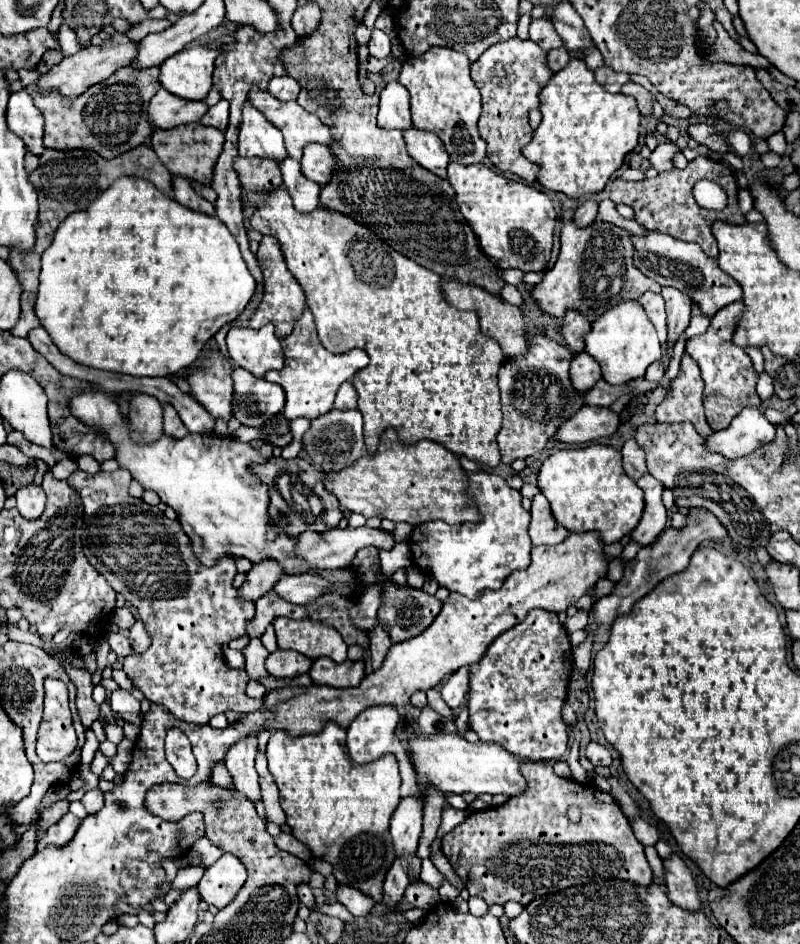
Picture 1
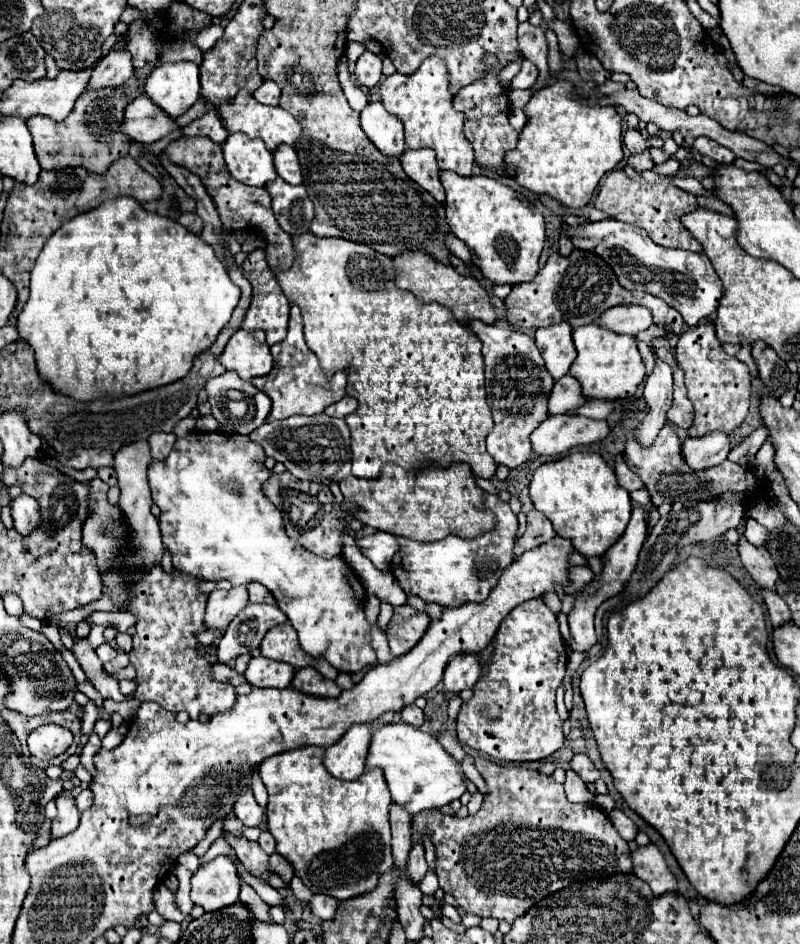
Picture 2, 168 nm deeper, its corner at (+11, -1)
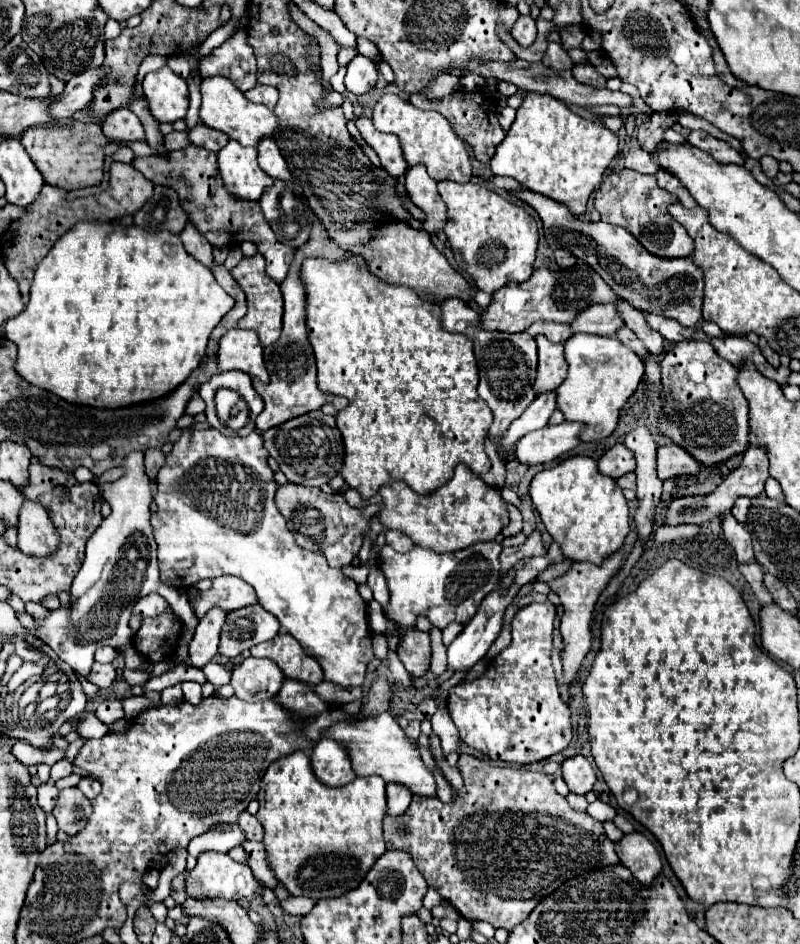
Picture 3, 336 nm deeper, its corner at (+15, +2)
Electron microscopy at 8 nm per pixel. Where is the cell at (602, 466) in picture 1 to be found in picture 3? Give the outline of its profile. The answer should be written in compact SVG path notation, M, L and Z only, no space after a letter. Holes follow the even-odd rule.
M571 456L535 474L529 494L547 532L559 544L563 556L573 562L591 562L599 566L613 550L623 546L629 534L627 500L617 482L597 470L593 458Z

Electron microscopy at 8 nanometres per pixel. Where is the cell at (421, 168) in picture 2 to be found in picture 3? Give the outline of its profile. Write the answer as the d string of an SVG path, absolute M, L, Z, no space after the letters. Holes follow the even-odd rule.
M415 166L407 170L405 188L411 202L425 214L423 228L429 234L437 234L439 230L443 230L447 222L447 206L437 192L437 182L427 174L425 166Z

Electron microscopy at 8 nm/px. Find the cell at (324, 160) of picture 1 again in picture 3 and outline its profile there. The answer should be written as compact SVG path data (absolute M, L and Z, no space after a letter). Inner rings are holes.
M263 138L257 144L257 160L265 174L269 174L275 180L291 180L291 172L287 168L287 162L281 158L281 152L277 150L277 144L273 138Z

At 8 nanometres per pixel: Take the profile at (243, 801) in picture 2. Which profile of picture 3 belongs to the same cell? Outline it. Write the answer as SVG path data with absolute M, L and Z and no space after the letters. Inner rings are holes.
M243 812L241 814L241 818L237 820L237 824L239 824L239 828L243 830L243 834L245 834L245 838L247 840L263 840L263 826L259 824L259 820L255 818L255 816L251 816L249 812Z

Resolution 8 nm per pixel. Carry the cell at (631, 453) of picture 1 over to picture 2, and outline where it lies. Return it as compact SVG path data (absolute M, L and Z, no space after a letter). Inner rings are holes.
M621 453L615 457L615 475L617 475L617 481L621 483L621 487L625 487L627 491L635 491L635 489L643 487L643 481L629 469L629 465L625 463L625 457Z

